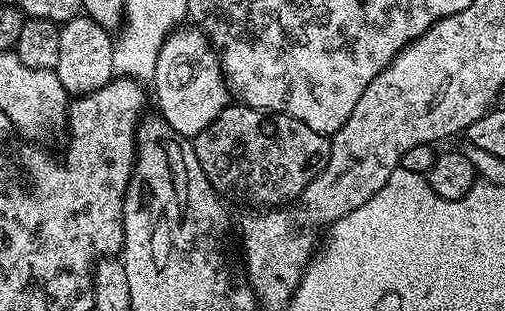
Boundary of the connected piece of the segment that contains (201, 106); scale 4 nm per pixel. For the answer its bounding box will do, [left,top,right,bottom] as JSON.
[151,28,231,140]

